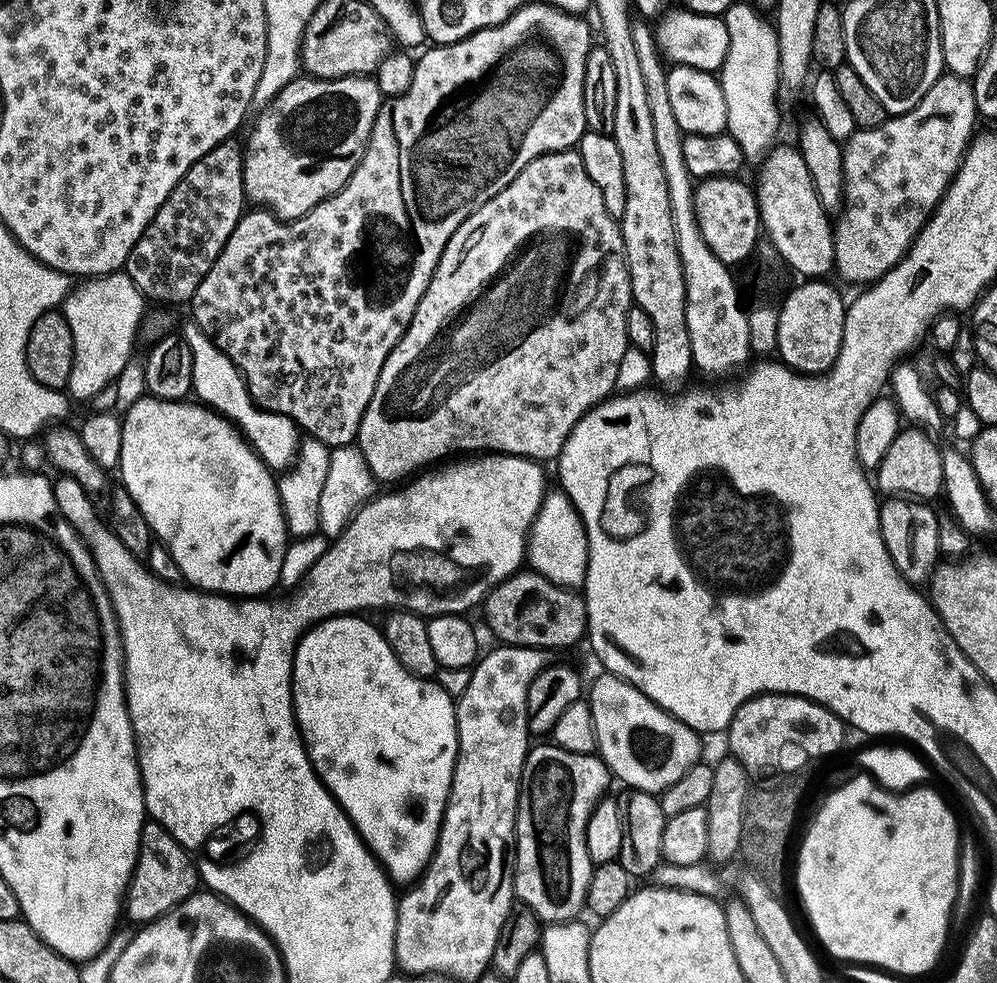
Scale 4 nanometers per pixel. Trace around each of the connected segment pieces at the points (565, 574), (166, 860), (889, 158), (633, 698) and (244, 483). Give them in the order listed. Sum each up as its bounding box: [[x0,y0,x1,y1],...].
[[527,490,588,590],[127,823,202,926],[834,74,978,286],[590,674,701,794],[118,399,290,598]]

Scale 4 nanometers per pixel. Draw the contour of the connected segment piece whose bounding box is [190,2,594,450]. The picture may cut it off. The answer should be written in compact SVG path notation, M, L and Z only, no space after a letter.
M530 2L502 26L482 30L457 44L429 47L423 53L425 56L416 60L414 82L408 93L399 96L397 100L388 100L381 108L374 122L366 154L340 193L297 220L285 222L267 210L252 210L256 212L249 211L240 219L230 242L226 242L226 250L218 262L214 262L214 270L210 270L202 286L198 286L198 294L190 302L190 309L196 315L193 316L194 323L226 358L230 358L247 380L249 394L257 407L292 419L298 429L305 433L308 431L307 435L311 439L331 450L350 448L359 441L362 418L366 418L366 410L370 410L370 402L374 402L374 390L378 390L378 378L382 378L386 358L394 354L410 322L414 322L414 314L438 270L438 262L442 262L442 254L450 238L458 234L466 218L478 214L486 202L498 198L498 194L502 194L502 190L506 190L506 186L510 186L510 182L514 182L514 178L518 178L518 174L522 174L530 162L546 154L575 149L581 138L588 133L586 74L594 41L592 28L586 21L587 19L571 16L569 12L551 8L547 2Z

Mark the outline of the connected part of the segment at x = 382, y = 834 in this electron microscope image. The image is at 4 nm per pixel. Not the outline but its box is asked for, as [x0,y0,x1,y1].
[292,616,460,885]

